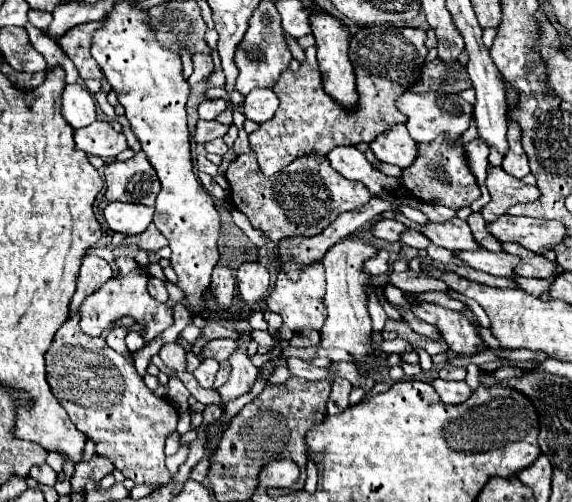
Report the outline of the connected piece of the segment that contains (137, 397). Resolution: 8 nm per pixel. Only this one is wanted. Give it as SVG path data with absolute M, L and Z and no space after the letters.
M85 255L81 265L81 275L77 281L77 291L70 303L69 319L59 327L55 333L55 339L45 353L47 361L47 383L57 397L57 401L65 407L69 419L75 423L75 427L95 443L95 453L101 457L107 457L115 469L119 469L127 479L133 479L135 485L167 485L171 481L171 475L165 467L165 439L175 431L177 427L177 409L171 401L153 395L153 391L143 383L143 377L137 373L133 365L131 355L121 355L113 351L105 339L89 337L79 327L79 307L84 299L95 292L103 283L111 278L111 267L105 259L97 255Z

